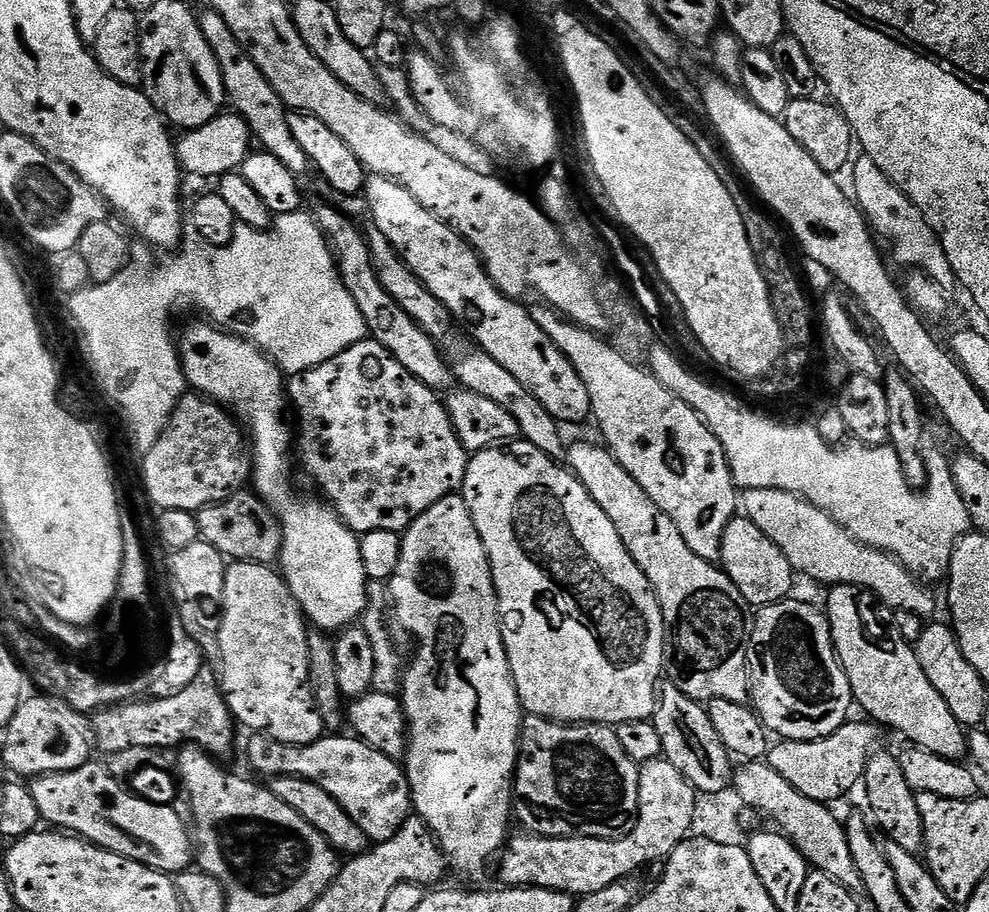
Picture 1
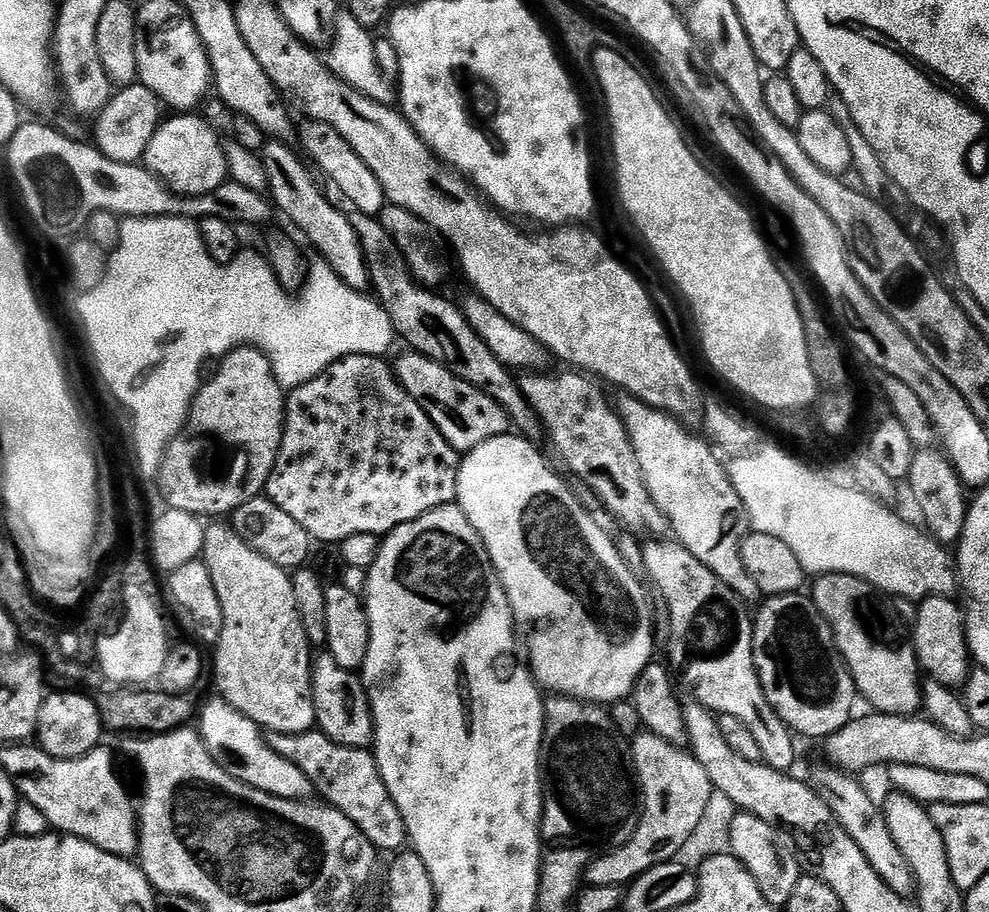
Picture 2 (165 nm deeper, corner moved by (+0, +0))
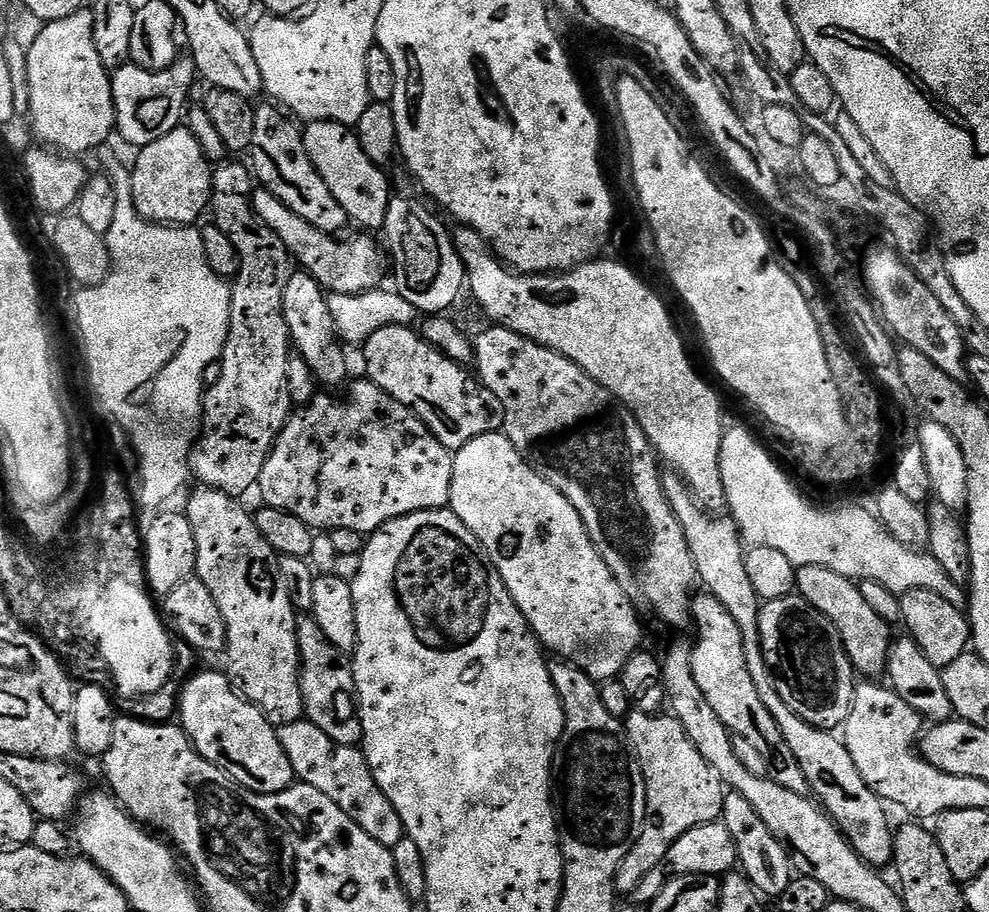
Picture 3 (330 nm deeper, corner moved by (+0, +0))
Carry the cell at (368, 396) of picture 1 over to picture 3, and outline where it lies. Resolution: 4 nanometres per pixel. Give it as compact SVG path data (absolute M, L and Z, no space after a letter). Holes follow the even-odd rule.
M367 378L354 380L347 385L347 388L349 387L348 397L345 400L335 400L332 396L316 394L307 404L297 407L289 415L288 421L284 424L284 429L280 431L280 436L276 439L276 445L272 448L271 454L268 455L266 466L262 466L258 493L260 492L261 498L264 499L263 503L269 508L277 508L286 514L294 514L294 518L306 522L306 526L313 530L341 528L342 530L358 530L362 534L377 532L389 520L397 520L415 512L429 512L435 508L448 508L452 498L452 479L454 478L453 453L446 446L442 446L440 439L412 413L412 409L402 406L402 402L398 402L390 394L383 392L371 380Z

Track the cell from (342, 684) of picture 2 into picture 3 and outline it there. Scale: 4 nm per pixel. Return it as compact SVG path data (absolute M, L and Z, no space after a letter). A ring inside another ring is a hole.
M297 619L296 637L300 651L300 689L304 699L304 716L311 724L318 726L318 730L334 738L334 742L359 745L364 735L351 663L336 649L334 642L322 634L322 626L318 626L316 620Z

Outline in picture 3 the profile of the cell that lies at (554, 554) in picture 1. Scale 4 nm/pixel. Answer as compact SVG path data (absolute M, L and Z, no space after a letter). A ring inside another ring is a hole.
M503 431L487 432L474 438L469 444L458 449L452 465L454 466L454 478L452 479L450 510L478 538L478 542L484 548L488 559L492 561L492 567L498 570L502 582L508 587L508 593L514 598L518 610L526 618L528 627L532 629L536 639L549 653L556 652L552 654L583 668L591 680L603 682L617 679L625 666L632 661L633 656L641 651L643 644L640 643L644 640L644 628L640 625L642 616L636 605L632 603L631 598L622 590L622 586L618 586L618 582L612 571L606 566L606 562L602 562L602 558L596 547L593 546L586 526L580 517L581 509L569 502L558 490L554 490L554 486L550 486L550 482L546 482L546 478L539 476L535 468L525 460L524 455L508 441Z

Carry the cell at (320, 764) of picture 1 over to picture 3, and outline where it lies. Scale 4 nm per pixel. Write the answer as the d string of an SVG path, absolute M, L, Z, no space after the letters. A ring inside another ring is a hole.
M307 718L279 725L276 733L278 742L282 742L282 750L286 750L286 758L290 758L292 775L299 783L314 786L314 790L326 794L326 798L333 800L338 810L362 826L374 842L391 849L405 839L404 823L398 810L394 810L386 794L382 794L378 782L374 782L372 768L357 745L334 742L334 738L318 730L318 726L311 724Z

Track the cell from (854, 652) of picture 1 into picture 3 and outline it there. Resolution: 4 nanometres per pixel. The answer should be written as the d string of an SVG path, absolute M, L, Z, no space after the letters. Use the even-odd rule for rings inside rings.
M826 566L797 567L796 592L803 596L806 602L810 602L810 606L822 610L822 614L826 614L830 622L834 622L846 646L846 654L853 669L861 677L880 678L885 675L889 650L894 643L894 628L882 618L878 618L878 613L870 607L870 602L862 598L857 581L849 580L834 570L826 570Z

